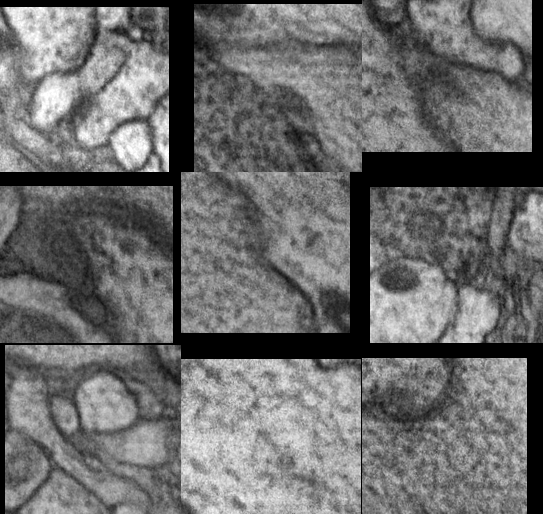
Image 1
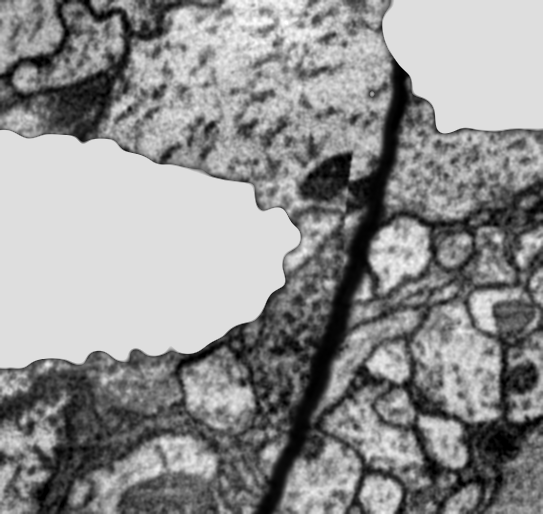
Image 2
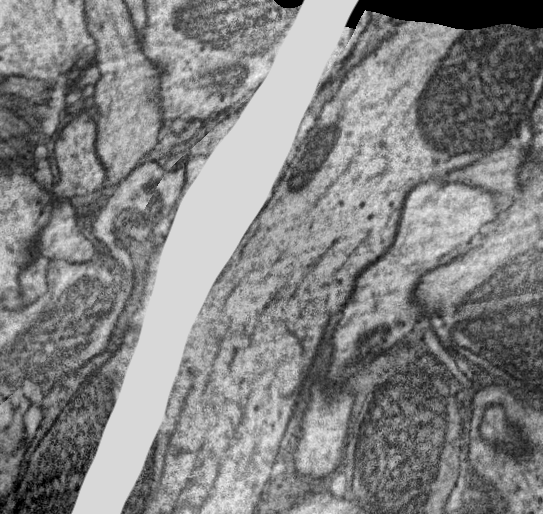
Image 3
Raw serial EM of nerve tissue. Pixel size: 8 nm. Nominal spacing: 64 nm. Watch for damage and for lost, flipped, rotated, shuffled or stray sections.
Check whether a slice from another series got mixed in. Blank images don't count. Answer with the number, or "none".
3

